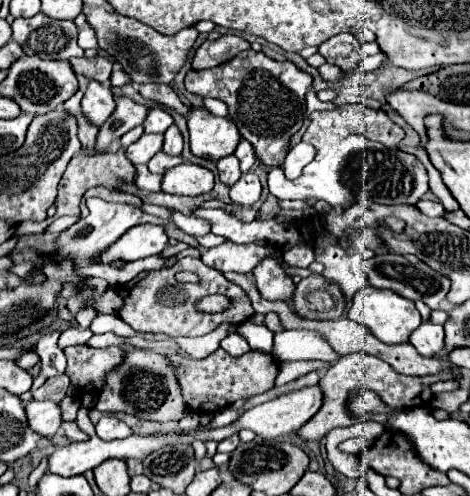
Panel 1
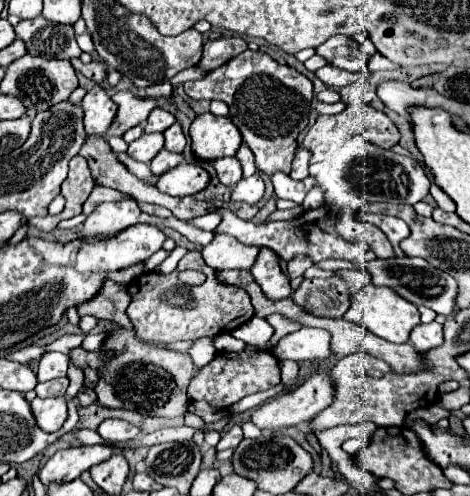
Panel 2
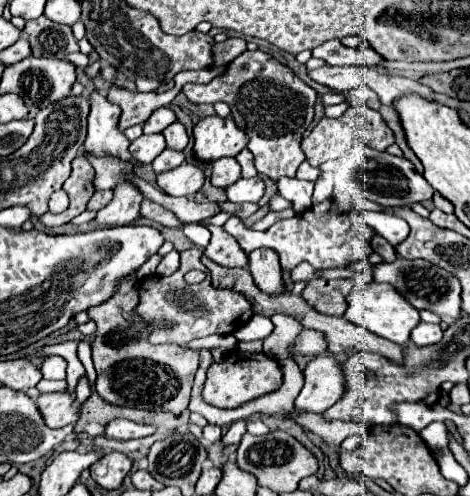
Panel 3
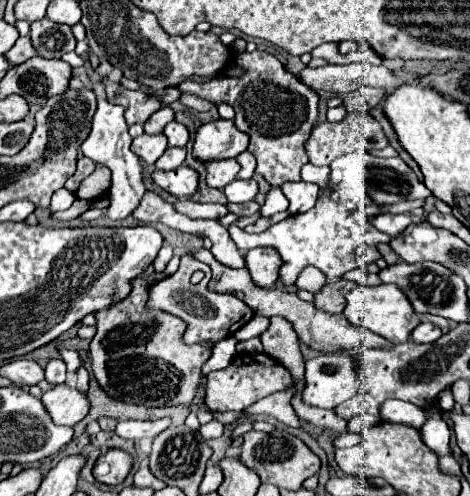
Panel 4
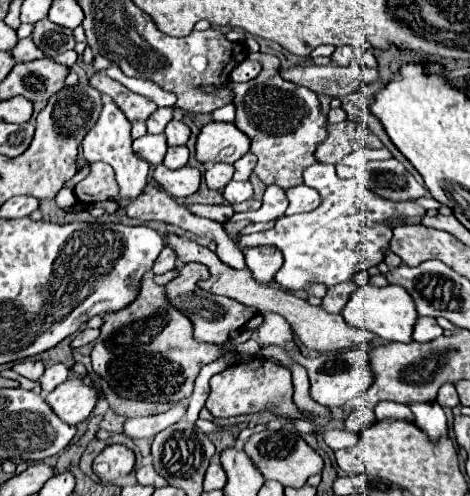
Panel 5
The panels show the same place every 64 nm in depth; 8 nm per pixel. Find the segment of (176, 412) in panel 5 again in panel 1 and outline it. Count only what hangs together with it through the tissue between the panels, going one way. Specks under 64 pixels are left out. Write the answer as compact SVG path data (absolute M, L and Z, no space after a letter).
M104 416L96 424L96 436L102 440L122 440L122 438L128 438L132 434L134 434L132 428L114 416Z

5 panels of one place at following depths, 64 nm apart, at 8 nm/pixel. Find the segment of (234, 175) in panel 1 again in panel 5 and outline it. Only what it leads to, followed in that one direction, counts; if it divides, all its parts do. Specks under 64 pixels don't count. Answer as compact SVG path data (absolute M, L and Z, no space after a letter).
M216 162L210 164L206 170L206 184L212 190L224 190L224 186L232 180L234 174L234 166L232 164L224 164L224 162Z

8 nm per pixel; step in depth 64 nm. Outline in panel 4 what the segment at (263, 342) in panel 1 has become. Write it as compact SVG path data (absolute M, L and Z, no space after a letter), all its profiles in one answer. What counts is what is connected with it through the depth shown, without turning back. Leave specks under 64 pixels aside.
M256 314L244 328L240 328L236 334L234 334L234 338L238 338L238 340L248 340L248 338L258 338L266 328L268 328L268 324L270 324L270 320L268 318L264 318L264 316L260 316L260 314Z

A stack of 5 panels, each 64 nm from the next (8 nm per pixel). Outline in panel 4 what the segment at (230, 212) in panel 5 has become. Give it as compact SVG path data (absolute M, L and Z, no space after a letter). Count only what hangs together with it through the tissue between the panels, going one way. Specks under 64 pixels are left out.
M192 200L176 202L176 210L184 212L186 216L192 216L192 218L214 218L214 220L228 214L228 208L222 204L198 204Z

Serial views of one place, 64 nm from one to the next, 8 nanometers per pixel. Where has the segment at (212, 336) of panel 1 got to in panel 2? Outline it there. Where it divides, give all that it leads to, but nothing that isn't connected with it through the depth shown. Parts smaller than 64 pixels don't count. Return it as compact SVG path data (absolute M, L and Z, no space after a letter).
M200 338L194 342L194 346L188 350L194 362L198 364L196 370L202 368L202 364L208 364L216 356L216 348L212 346L212 338Z

